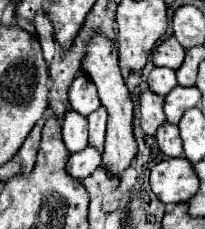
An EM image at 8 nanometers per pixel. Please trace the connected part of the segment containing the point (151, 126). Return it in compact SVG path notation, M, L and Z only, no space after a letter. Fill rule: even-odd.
M151 90L141 94L141 128L145 134L155 134L161 124L165 124L165 114L163 114L163 98Z

